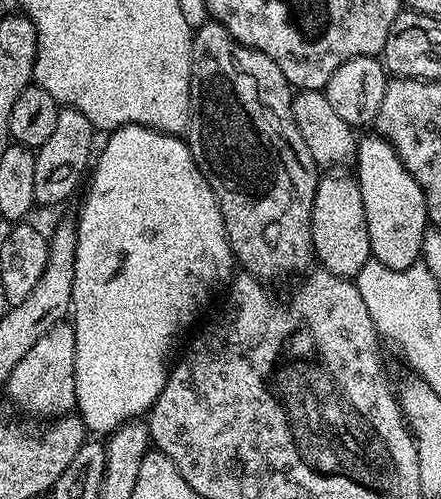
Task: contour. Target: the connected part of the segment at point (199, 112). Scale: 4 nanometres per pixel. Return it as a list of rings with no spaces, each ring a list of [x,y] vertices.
[[[207,20],[207,25],[197,26],[192,37],[192,64],[190,67],[190,123],[188,126],[188,144],[190,154],[196,167],[204,175],[208,187],[218,200],[218,206],[224,219],[226,234],[230,240],[230,250],[234,253],[235,262],[245,272],[251,273],[263,283],[271,283],[277,277],[290,277],[293,273],[302,273],[311,264],[315,264],[314,244],[312,243],[312,203],[316,199],[316,187],[320,176],[319,166],[314,164],[312,155],[308,155],[308,147],[304,147],[304,139],[296,127],[296,119],[292,115],[294,93],[288,79],[284,79],[284,71],[268,59],[260,51],[241,45],[236,38],[219,21]]]

